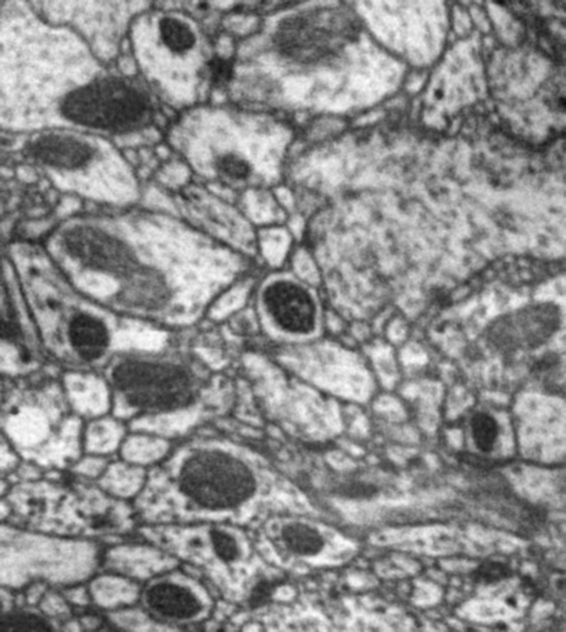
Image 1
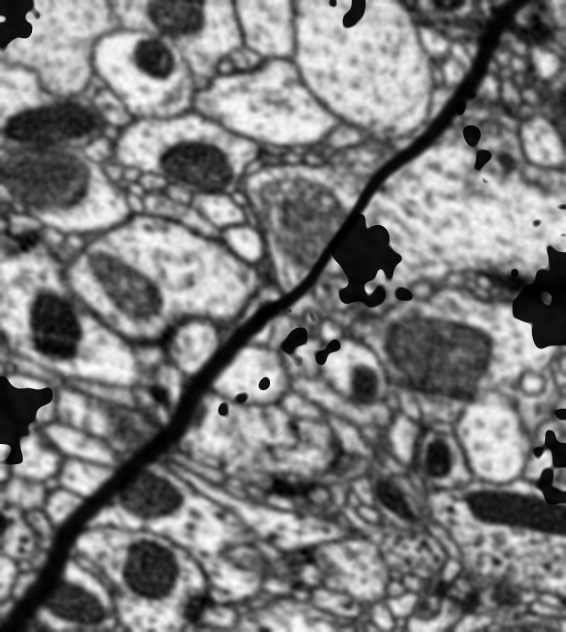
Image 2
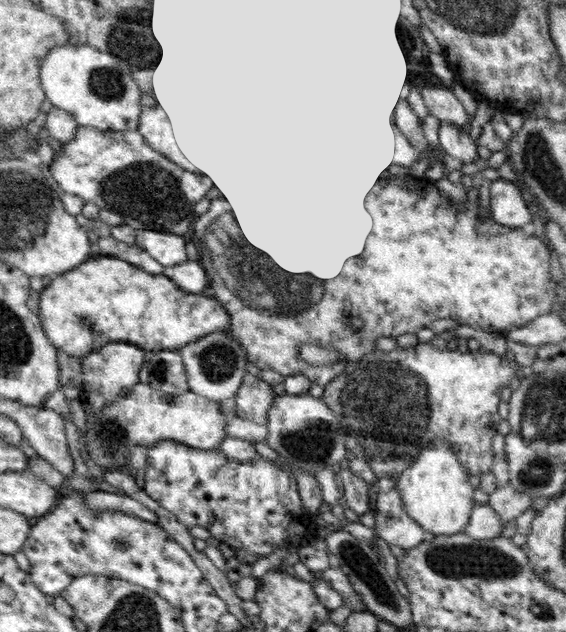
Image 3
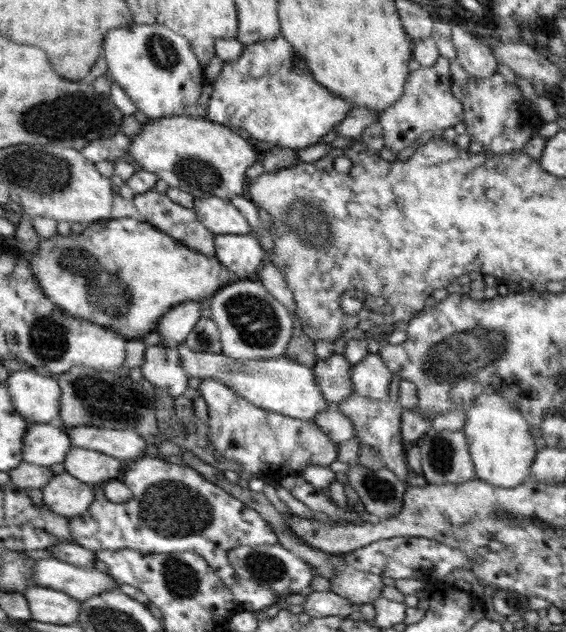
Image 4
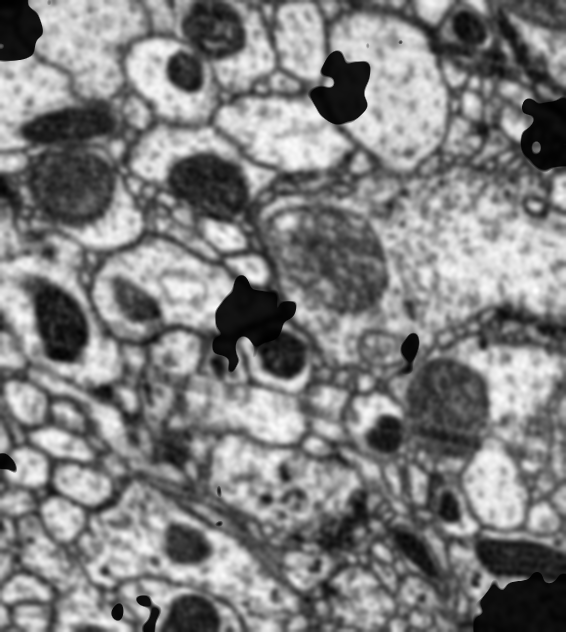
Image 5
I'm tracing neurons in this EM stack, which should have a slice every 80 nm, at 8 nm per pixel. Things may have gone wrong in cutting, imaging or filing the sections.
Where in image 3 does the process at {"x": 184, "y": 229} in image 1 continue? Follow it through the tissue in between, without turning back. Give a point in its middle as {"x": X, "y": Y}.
{"x": 106, "y": 301}

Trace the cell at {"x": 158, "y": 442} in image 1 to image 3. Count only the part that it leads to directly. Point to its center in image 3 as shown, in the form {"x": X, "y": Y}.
{"x": 20, "y": 491}

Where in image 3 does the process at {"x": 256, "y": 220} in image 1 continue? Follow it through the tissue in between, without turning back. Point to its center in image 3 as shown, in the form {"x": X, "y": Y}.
{"x": 165, "y": 248}

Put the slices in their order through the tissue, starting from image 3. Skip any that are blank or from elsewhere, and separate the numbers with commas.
3, 5, 2, 4, 1

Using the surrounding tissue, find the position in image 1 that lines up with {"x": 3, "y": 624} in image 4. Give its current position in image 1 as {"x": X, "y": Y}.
{"x": 58, "y": 612}

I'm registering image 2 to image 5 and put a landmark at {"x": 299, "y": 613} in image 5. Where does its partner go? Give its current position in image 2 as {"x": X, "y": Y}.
{"x": 274, "y": 573}

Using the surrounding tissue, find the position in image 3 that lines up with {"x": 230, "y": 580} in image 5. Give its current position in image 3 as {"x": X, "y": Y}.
{"x": 168, "y": 575}

